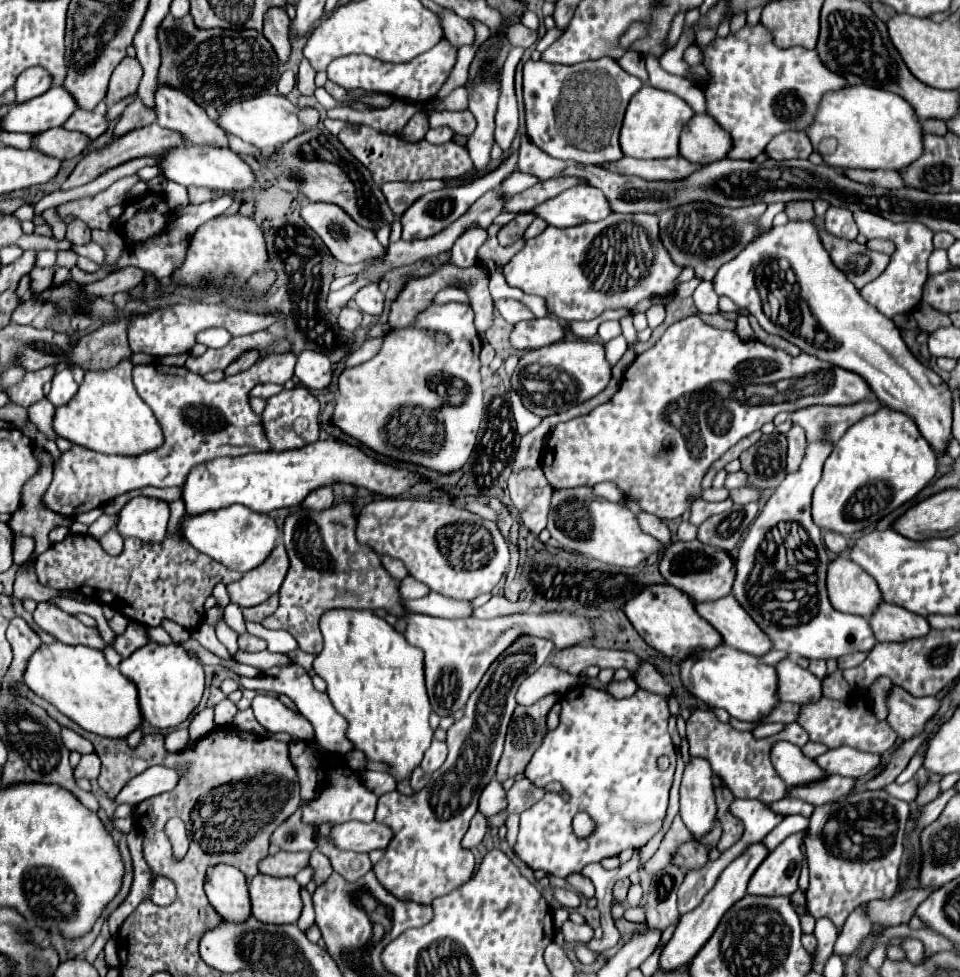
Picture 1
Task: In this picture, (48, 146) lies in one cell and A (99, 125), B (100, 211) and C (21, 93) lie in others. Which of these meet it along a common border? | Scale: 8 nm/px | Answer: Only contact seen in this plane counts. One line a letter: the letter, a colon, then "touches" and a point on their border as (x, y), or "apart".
A: touches (78, 131)
B: apart
C: apart

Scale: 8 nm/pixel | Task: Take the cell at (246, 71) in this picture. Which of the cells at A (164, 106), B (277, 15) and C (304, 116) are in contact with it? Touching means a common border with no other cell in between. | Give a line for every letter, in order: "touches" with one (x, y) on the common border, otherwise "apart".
A: touches (184, 93)
B: touches (272, 47)
C: touches (243, 99)

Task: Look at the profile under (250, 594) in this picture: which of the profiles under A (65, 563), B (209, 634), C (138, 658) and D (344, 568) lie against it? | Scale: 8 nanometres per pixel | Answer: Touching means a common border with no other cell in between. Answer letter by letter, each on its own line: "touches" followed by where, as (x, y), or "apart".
A: touches (236, 580)
B: apart
C: apart
D: touches (288, 566)

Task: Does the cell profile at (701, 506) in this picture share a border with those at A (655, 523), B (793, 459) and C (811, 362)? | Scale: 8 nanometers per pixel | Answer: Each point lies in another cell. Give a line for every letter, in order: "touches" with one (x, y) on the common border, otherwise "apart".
A: apart
B: apart
C: touches (692, 504)

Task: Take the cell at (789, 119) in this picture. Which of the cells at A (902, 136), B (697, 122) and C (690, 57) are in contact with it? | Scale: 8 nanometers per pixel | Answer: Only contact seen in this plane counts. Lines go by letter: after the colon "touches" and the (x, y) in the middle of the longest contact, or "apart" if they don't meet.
A: touches (820, 104)
B: touches (723, 130)
C: touches (703, 55)

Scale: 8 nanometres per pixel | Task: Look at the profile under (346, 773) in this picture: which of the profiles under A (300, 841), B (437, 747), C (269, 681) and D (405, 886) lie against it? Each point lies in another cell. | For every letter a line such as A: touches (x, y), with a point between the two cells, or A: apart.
A: touches (305, 823)
B: apart
C: touches (337, 754)
D: touches (376, 808)

